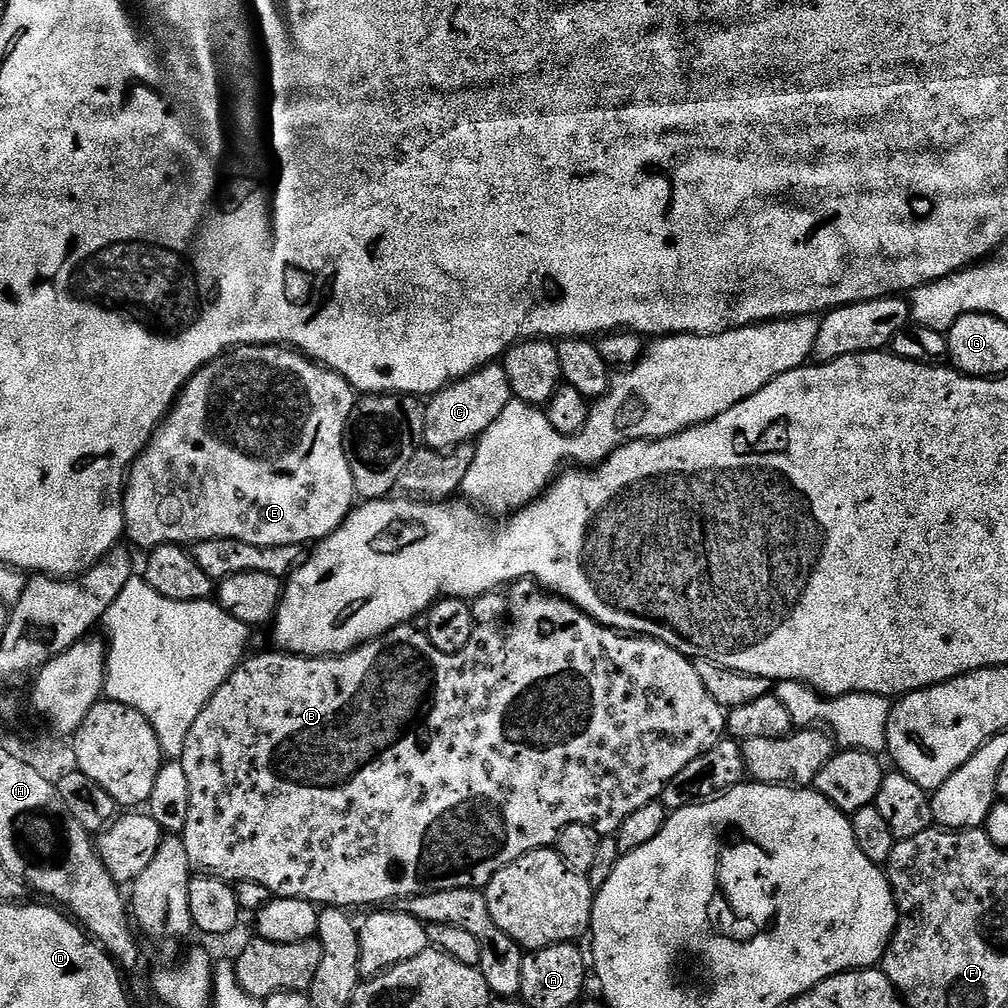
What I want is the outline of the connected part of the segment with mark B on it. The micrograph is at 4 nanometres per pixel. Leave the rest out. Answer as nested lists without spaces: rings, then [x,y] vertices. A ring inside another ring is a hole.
[[[517,580],[517,581],[516,581],[516,583],[514,583],[514,584],[509,584],[509,585],[507,585],[507,586],[505,586],[505,587],[503,587],[503,588],[501,588],[501,589],[499,589],[499,590],[497,590],[497,591],[495,591],[495,592],[487,592],[487,593],[486,593],[486,595],[484,595],[484,596],[477,596],[477,597],[475,597],[475,600],[474,600],[474,607],[475,607],[475,609],[476,609],[476,629],[475,629],[475,630],[474,630],[474,634],[473,634],[473,635],[472,635],[472,641],[470,641],[470,642],[469,642],[469,643],[468,643],[468,644],[467,644],[467,645],[466,645],[466,647],[464,647],[464,648],[463,648],[463,650],[462,650],[462,651],[460,651],[460,652],[443,652],[443,651],[442,651],[442,650],[438,650],[438,646],[434,646],[434,642],[433,642],[433,641],[432,641],[432,639],[431,639],[431,638],[429,638],[429,637],[428,637],[428,633],[427,633],[427,631],[424,631],[424,630],[421,630],[421,629],[420,629],[420,632],[419,632],[419,630],[418,630],[418,629],[416,629],[416,628],[412,628],[412,627],[416,627],[416,626],[401,626],[401,627],[398,627],[398,628],[396,628],[396,629],[395,629],[395,630],[394,630],[394,631],[393,631],[393,632],[388,632],[388,633],[386,633],[386,634],[385,634],[385,636],[382,636],[382,637],[380,637],[380,639],[378,639],[378,640],[369,640],[369,641],[368,641],[368,643],[367,643],[367,644],[361,644],[361,645],[360,645],[360,647],[359,647],[359,648],[353,648],[353,649],[352,649],[352,651],[351,651],[351,652],[346,652],[346,653],[343,653],[343,654],[341,654],[341,655],[338,655],[338,656],[318,656],[318,657],[315,657],[315,656],[302,656],[302,655],[299,655],[299,654],[297,654],[297,653],[294,653],[294,652],[286,652],[286,651],[283,651],[283,650],[275,650],[275,651],[276,651],[276,652],[264,652],[264,653],[262,653],[262,654],[261,654],[261,656],[252,656],[252,655],[249,655],[249,656],[248,656],[248,657],[247,657],[247,659],[245,659],[245,660],[244,660],[244,661],[243,661],[243,662],[241,662],[241,663],[240,663],[240,664],[239,664],[239,665],[238,665],[238,666],[237,666],[237,668],[236,668],[236,669],[235,669],[235,670],[234,670],[234,671],[233,671],[233,672],[232,672],[232,675],[231,675],[231,676],[229,676],[229,677],[228,677],[228,680],[227,680],[227,681],[226,681],[226,683],[225,683],[225,684],[223,684],[223,685],[222,685],[222,687],[221,687],[221,688],[219,688],[219,690],[218,690],[218,691],[216,691],[216,692],[215,692],[215,693],[214,693],[214,694],[213,694],[213,696],[212,696],[212,697],[211,697],[211,698],[210,698],[210,702],[206,702],[206,706],[205,706],[205,707],[204,707],[204,709],[203,709],[203,710],[202,710],[202,714],[198,714],[198,718],[194,718],[194,726],[190,726],[190,734],[189,734],[189,735],[188,735],[188,737],[187,737],[187,738],[186,738],[186,742],[185,742],[185,743],[184,743],[184,755],[183,755],[183,757],[182,757],[182,763],[183,763],[183,765],[184,765],[184,769],[185,769],[185,770],[186,770],[186,772],[187,772],[187,774],[188,774],[188,777],[189,777],[189,778],[190,778],[190,814],[189,814],[189,815],[188,815],[188,817],[187,817],[187,818],[186,818],[186,822],[185,822],[185,823],[184,823],[184,826],[183,826],[183,829],[182,829],[182,835],[183,835],[183,837],[184,837],[184,841],[185,841],[185,842],[186,842],[186,854],[190,854],[190,862],[191,862],[191,863],[192,863],[192,866],[193,866],[193,869],[196,869],[196,870],[207,870],[207,871],[208,871],[208,872],[209,872],[209,873],[211,873],[211,875],[214,875],[214,876],[222,876],[222,877],[224,877],[224,879],[225,879],[225,880],[227,880],[227,881],[229,881],[229,882],[239,882],[239,881],[242,881],[242,880],[250,880],[250,881],[254,881],[254,882],[258,882],[258,883],[259,883],[259,884],[261,884],[261,885],[262,885],[262,886],[266,886],[266,887],[267,887],[267,888],[268,888],[268,889],[269,889],[269,891],[270,891],[270,892],[271,892],[271,893],[274,893],[274,894],[275,894],[275,895],[276,895],[276,896],[300,896],[300,897],[302,897],[302,899],[303,899],[303,900],[310,900],[310,901],[312,901],[312,903],[313,903],[313,904],[315,904],[315,905],[317,905],[317,906],[349,906],[349,905],[348,905],[348,904],[376,904],[376,905],[372,905],[372,906],[384,906],[384,905],[387,905],[387,904],[384,904],[384,903],[386,903],[386,902],[387,902],[387,900],[400,900],[400,899],[401,899],[401,900],[400,900],[400,901],[403,901],[403,900],[404,900],[404,899],[405,899],[405,898],[407,898],[407,897],[410,897],[410,896],[418,896],[418,895],[420,895],[420,893],[421,893],[421,892],[441,892],[441,891],[442,891],[442,890],[454,890],[454,889],[455,889],[455,888],[479,888],[479,889],[483,889],[483,888],[484,888],[484,887],[485,887],[485,886],[486,886],[486,885],[487,885],[487,884],[489,884],[489,883],[490,883],[490,881],[492,881],[492,879],[493,879],[493,878],[494,878],[494,874],[498,874],[498,870],[502,870],[502,869],[503,869],[503,868],[505,868],[505,867],[506,867],[506,866],[510,866],[510,865],[511,865],[511,864],[512,864],[512,863],[514,863],[514,861],[515,861],[515,860],[517,860],[517,859],[518,859],[518,858],[522,858],[522,857],[523,857],[523,856],[524,856],[524,855],[525,855],[525,854],[527,854],[527,853],[528,853],[528,852],[533,852],[533,851],[534,851],[534,850],[538,850],[538,849],[539,849],[539,848],[551,848],[551,847],[553,847],[553,845],[555,845],[555,844],[556,844],[556,843],[557,843],[557,841],[559,841],[559,839],[560,839],[560,835],[561,835],[561,834],[562,834],[562,830],[566,830],[566,826],[570,826],[570,825],[571,825],[571,824],[595,824],[595,825],[596,825],[596,827],[597,827],[597,828],[599,828],[599,829],[601,829],[601,830],[603,830],[603,831],[604,831],[604,832],[605,832],[605,833],[608,833],[608,834],[612,834],[612,833],[615,833],[615,832],[616,832],[616,831],[617,831],[617,829],[619,829],[619,827],[620,827],[620,824],[621,824],[621,823],[622,823],[622,822],[626,822],[626,818],[630,818],[630,814],[634,814],[634,810],[638,810],[638,809],[639,809],[639,808],[641,808],[641,806],[646,806],[646,805],[647,805],[647,804],[649,804],[649,803],[650,803],[650,802],[654,802],[654,801],[655,801],[655,800],[658,800],[658,799],[661,799],[661,797],[663,797],[663,794],[664,794],[664,791],[665,791],[665,790],[666,790],[666,786],[667,786],[667,785],[668,785],[668,784],[669,784],[669,783],[670,783],[670,782],[674,782],[674,778],[678,778],[678,774],[682,774],[682,770],[683,770],[683,769],[684,769],[684,767],[686,767],[686,766],[690,766],[690,762],[694,762],[694,758],[698,758],[698,754],[706,754],[706,750],[710,750],[710,749],[711,749],[711,748],[712,748],[712,747],[713,747],[713,746],[715,746],[715,745],[716,745],[716,743],[717,743],[717,742],[718,742],[718,741],[719,741],[719,740],[723,740],[723,739],[725,739],[725,736],[726,736],[726,733],[727,733],[727,730],[728,730],[728,712],[727,712],[727,711],[726,711],[726,709],[724,709],[724,708],[723,708],[723,706],[721,706],[721,705],[720,705],[720,703],[719,703],[719,702],[717,702],[717,701],[716,701],[716,699],[715,699],[715,698],[714,698],[714,694],[710,694],[710,690],[708,690],[708,689],[707,689],[707,688],[706,688],[706,682],[702,682],[702,678],[701,678],[701,677],[700,677],[700,668],[699,668],[699,667],[697,667],[697,665],[695,665],[695,666],[694,666],[694,665],[692,665],[692,664],[691,664],[691,662],[690,662],[690,661],[688,661],[688,660],[687,660],[687,658],[686,658],[686,657],[684,657],[684,656],[683,656],[683,654],[682,654],[682,653],[680,653],[680,652],[679,652],[679,650],[678,650],[678,649],[676,649],[676,648],[671,648],[671,646],[670,646],[670,645],[668,645],[668,644],[667,644],[667,642],[666,642],[666,641],[664,641],[664,640],[667,640],[667,639],[664,639],[664,638],[653,638],[653,637],[652,637],[652,636],[651,636],[651,635],[648,635],[648,634],[625,634],[625,633],[623,633],[623,632],[621,632],[621,631],[619,631],[619,630],[617,630],[617,629],[615,629],[615,628],[609,628],[609,627],[608,627],[608,625],[606,625],[606,624],[601,624],[601,623],[600,623],[600,621],[598,621],[598,620],[595,620],[595,618],[593,618],[593,616],[588,616],[588,615],[587,615],[587,613],[585,613],[585,612],[584,612],[584,611],[583,611],[583,609],[581,609],[581,608],[579,608],[579,607],[577,607],[577,606],[576,606],[576,604],[574,604],[574,603],[573,603],[573,602],[572,602],[572,601],[571,601],[571,600],[569,600],[569,599],[567,599],[567,598],[565,598],[565,597],[563,597],[563,596],[558,596],[558,595],[555,595],[555,594],[549,594],[549,593],[548,593],[548,592],[547,592],[547,591],[544,591],[544,590],[542,590],[542,588],[541,588],[541,585],[540,585],[540,584],[538,584],[538,583],[536,583],[536,582],[533,582],[533,581],[531,581],[531,580]]]

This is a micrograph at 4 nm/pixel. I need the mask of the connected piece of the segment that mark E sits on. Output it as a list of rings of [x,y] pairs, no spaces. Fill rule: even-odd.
[[[245,346],[245,347],[243,347],[243,348],[234,348],[234,349],[231,349],[231,350],[229,350],[229,351],[227,351],[227,352],[225,352],[225,353],[224,353],[224,355],[222,355],[222,356],[220,356],[220,357],[219,357],[219,358],[218,358],[218,359],[216,359],[216,360],[212,360],[212,361],[211,361],[211,362],[209,362],[209,363],[208,363],[208,364],[207,364],[207,366],[205,366],[205,368],[203,368],[203,369],[202,369],[202,370],[200,370],[200,371],[198,371],[198,372],[196,372],[196,373],[195,373],[195,375],[193,375],[193,376],[192,376],[192,377],[191,377],[191,379],[189,379],[189,380],[188,380],[188,382],[187,382],[187,384],[186,384],[186,386],[185,386],[185,387],[184,387],[184,389],[182,389],[182,390],[181,390],[181,392],[180,392],[180,396],[179,396],[179,397],[178,397],[178,399],[176,399],[176,403],[175,403],[175,404],[173,404],[173,405],[172,405],[172,408],[171,408],[171,410],[170,410],[170,411],[169,411],[169,412],[168,412],[168,416],[167,416],[167,418],[166,418],[166,419],[164,419],[164,422],[163,422],[163,424],[161,424],[161,425],[160,425],[160,427],[159,427],[159,428],[157,428],[157,429],[156,429],[156,433],[155,433],[155,434],[153,434],[153,436],[152,436],[152,441],[150,441],[150,443],[148,443],[148,444],[147,444],[147,446],[145,446],[145,448],[144,448],[144,452],[143,452],[143,454],[141,454],[141,455],[140,455],[140,456],[139,456],[139,457],[138,457],[138,459],[137,459],[137,460],[135,460],[135,461],[134,461],[134,463],[133,463],[133,464],[132,464],[132,466],[131,466],[131,468],[129,468],[129,469],[128,469],[128,474],[127,474],[127,477],[126,477],[126,487],[125,487],[125,490],[124,490],[124,512],[125,512],[125,523],[126,523],[126,536],[127,536],[127,539],[128,539],[128,540],[129,540],[129,541],[130,541],[130,540],[131,540],[131,539],[132,539],[132,540],[133,540],[133,542],[134,542],[134,543],[136,543],[136,544],[141,544],[141,546],[142,546],[142,547],[144,547],[144,550],[151,550],[151,549],[153,549],[153,548],[156,548],[156,547],[157,547],[157,546],[158,546],[158,545],[160,545],[160,544],[182,544],[182,545],[185,545],[185,546],[194,546],[194,545],[195,545],[195,544],[196,544],[196,543],[197,543],[197,541],[199,541],[199,540],[213,540],[213,539],[214,539],[214,538],[234,538],[234,539],[235,539],[235,540],[241,540],[241,541],[242,541],[242,542],[250,542],[250,543],[251,543],[251,544],[254,544],[254,545],[256,545],[256,546],[294,546],[294,545],[295,545],[295,544],[298,544],[298,545],[301,545],[301,546],[312,546],[312,545],[315,545],[315,544],[316,544],[316,543],[317,543],[317,542],[319,542],[319,541],[322,541],[322,540],[324,540],[324,539],[325,539],[325,538],[327,538],[327,536],[329,536],[329,535],[330,535],[330,534],[334,534],[334,530],[338,530],[338,529],[339,529],[339,528],[340,528],[340,527],[341,527],[341,526],[342,526],[342,524],[343,524],[343,523],[344,523],[344,522],[346,522],[346,518],[347,518],[347,517],[348,517],[348,515],[349,515],[349,514],[350,514],[350,513],[351,513],[351,512],[352,512],[352,510],[353,510],[353,508],[355,508],[355,507],[357,507],[357,504],[358,504],[358,493],[357,493],[357,490],[356,490],[356,473],[355,473],[355,471],[354,471],[354,464],[353,464],[353,461],[352,461],[352,460],[351,460],[351,459],[350,459],[350,456],[349,456],[349,460],[350,460],[350,461],[348,461],[348,456],[347,456],[347,454],[346,454],[346,453],[344,453],[344,435],[346,435],[346,434],[347,434],[347,432],[348,432],[348,435],[349,435],[349,432],[350,432],[350,421],[351,421],[351,420],[352,420],[352,419],[353,419],[353,416],[354,416],[354,413],[355,413],[355,410],[356,410],[356,401],[357,401],[357,399],[358,399],[358,396],[357,396],[357,393],[356,393],[356,392],[355,392],[355,391],[354,391],[354,389],[353,389],[353,387],[352,387],[352,385],[351,385],[351,384],[349,384],[349,382],[348,382],[348,379],[346,379],[346,378],[345,378],[345,376],[342,376],[342,375],[340,375],[340,373],[338,373],[338,372],[335,372],[335,371],[333,371],[333,370],[332,370],[332,369],[331,369],[331,368],[328,368],[328,367],[325,367],[325,366],[324,366],[324,364],[322,364],[322,363],[320,363],[320,362],[317,362],[317,361],[316,361],[316,360],[315,360],[315,359],[313,359],[313,357],[310,357],[310,356],[308,356],[308,355],[305,355],[305,354],[292,354],[292,355],[296,355],[296,356],[272,356],[272,352],[273,352],[273,349],[272,349],[272,348],[271,348],[271,347],[268,347],[268,346]]]

